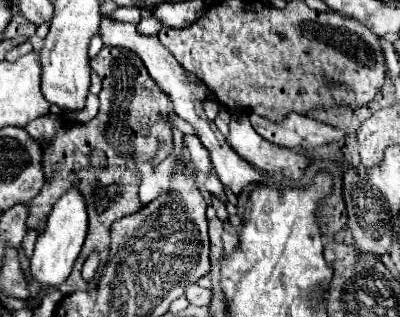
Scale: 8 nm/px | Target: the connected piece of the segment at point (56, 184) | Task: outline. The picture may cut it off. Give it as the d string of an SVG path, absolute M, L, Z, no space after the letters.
M104 46L98 56L90 60L90 66L104 82L104 88L98 94L100 112L86 124L62 126L58 130L54 144L44 148L44 186L28 204L28 228L38 228L38 232L42 232L46 226L46 216L66 190L76 186L86 200L90 216L88 240L82 246L68 280L58 286L62 296L92 288L92 282L82 278L82 266L86 258L92 252L98 252L100 260L106 260L110 252L110 224L142 208L138 200L136 164L148 162L158 166L172 152L172 130L168 124L168 108L172 102L168 102L168 96L152 80L144 62L130 50Z

